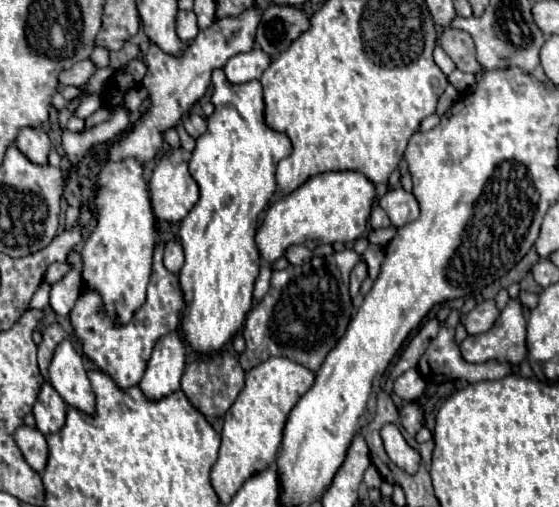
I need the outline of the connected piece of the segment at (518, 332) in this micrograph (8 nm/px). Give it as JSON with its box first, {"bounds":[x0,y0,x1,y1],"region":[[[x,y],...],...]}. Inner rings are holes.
{"bounds":[461,299,527,365],"region":[[[509,299],[507,307],[501,311],[499,319],[495,321],[495,325],[487,333],[469,335],[461,341],[461,355],[469,363],[487,363],[487,361],[495,359],[495,361],[507,361],[511,365],[519,365],[527,355],[525,327],[527,327],[527,321],[525,321],[521,303],[517,299]]]}

